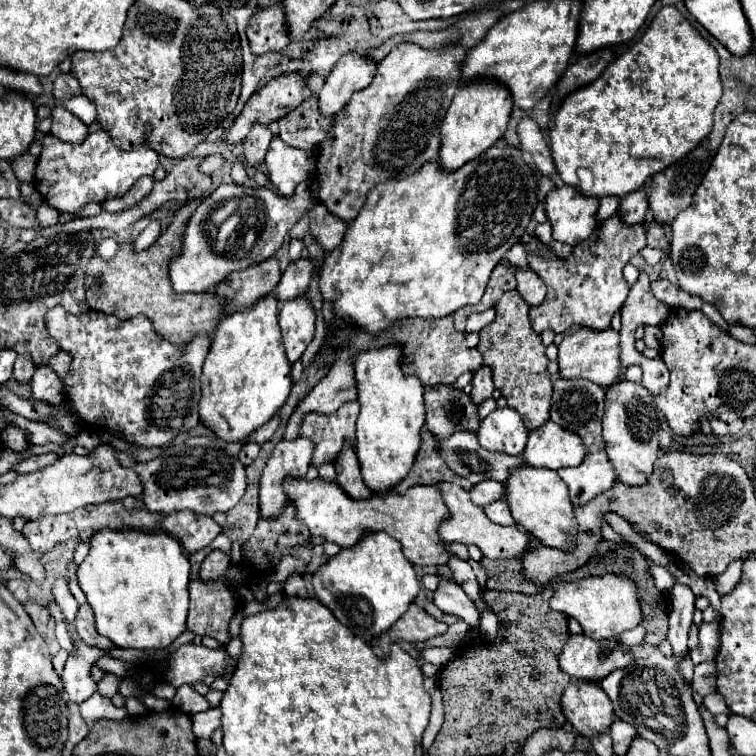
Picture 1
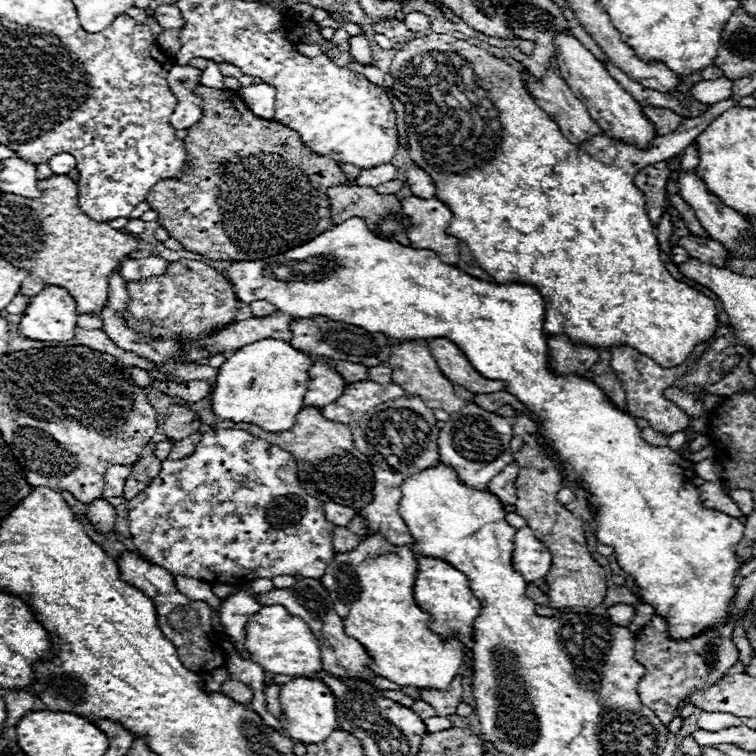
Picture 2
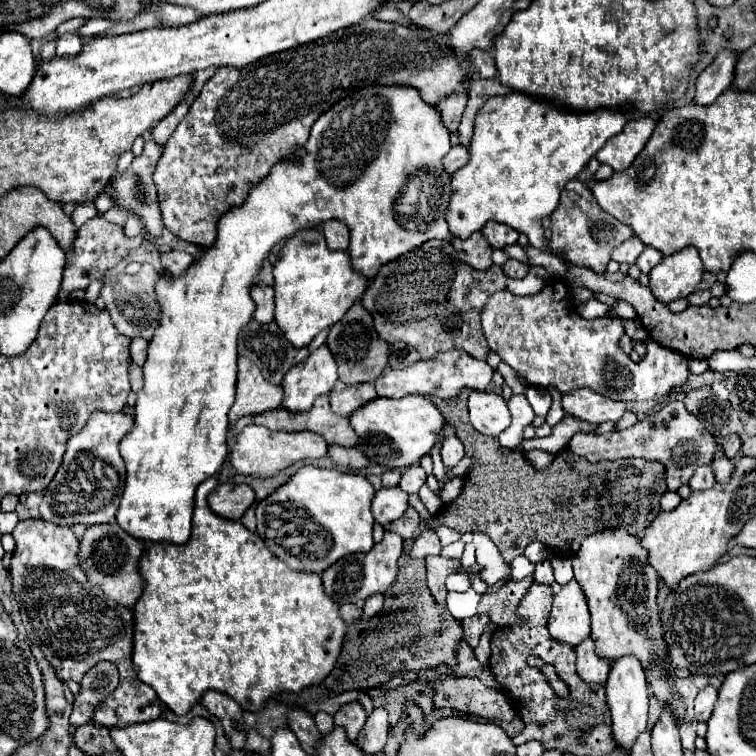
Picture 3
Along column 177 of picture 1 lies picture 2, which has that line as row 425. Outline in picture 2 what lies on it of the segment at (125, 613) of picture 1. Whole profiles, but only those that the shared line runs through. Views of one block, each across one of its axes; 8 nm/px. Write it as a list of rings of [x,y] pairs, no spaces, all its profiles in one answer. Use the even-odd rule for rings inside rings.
[[[350,218],[344,220],[342,224],[334,226],[332,230],[322,232],[320,236],[316,236],[314,240],[306,242],[304,246],[292,248],[288,252],[284,252],[282,256],[270,256],[266,260],[256,260],[256,262],[242,262],[242,260],[234,260],[230,262],[228,268],[228,280],[234,286],[236,298],[250,304],[254,300],[268,300],[272,302],[278,310],[294,316],[294,318],[310,318],[310,316],[326,316],[330,320],[338,320],[338,322],[346,322],[346,324],[354,324],[360,328],[366,328],[366,332],[382,332],[392,340],[428,340],[428,338],[448,338],[454,344],[458,344],[458,348],[462,348],[462,352],[468,356],[470,364],[474,364],[474,368],[478,368],[478,372],[482,372],[482,376],[490,376],[490,380],[506,380],[506,384],[510,386],[510,394],[514,394],[532,414],[538,416],[538,422],[542,426],[542,438],[546,440],[546,444],[550,446],[550,450],[554,452],[554,456],[558,456],[560,462],[568,462],[572,464],[572,472],[576,476],[576,484],[580,490],[584,490],[586,498],[588,498],[588,506],[592,510],[596,510],[594,522],[596,522],[596,540],[600,544],[612,546],[614,548],[614,556],[616,562],[620,564],[620,568],[624,572],[628,572],[634,580],[636,580],[636,594],[640,596],[642,602],[650,604],[654,608],[654,612],[658,612],[658,616],[666,616],[670,620],[670,636],[674,636],[676,640],[688,640],[690,636],[698,636],[698,632],[706,632],[710,628],[722,626],[728,620],[728,604],[732,602],[736,588],[734,588],[734,578],[742,566],[742,562],[738,560],[736,554],[736,546],[744,536],[744,524],[720,510],[714,508],[704,508],[700,502],[700,492],[698,488],[692,484],[694,478],[694,464],[690,460],[684,460],[678,452],[670,450],[668,446],[652,446],[642,438],[642,430],[636,424],[636,416],[632,416],[626,410],[616,408],[614,404],[610,404],[610,400],[606,400],[606,394],[586,376],[578,376],[578,374],[556,374],[550,370],[548,366],[548,344],[546,344],[546,334],[544,334],[544,300],[538,294],[536,288],[532,288],[530,284],[496,284],[496,282],[484,282],[478,280],[462,270],[458,270],[456,266],[444,264],[440,260],[440,256],[432,250],[424,250],[424,248],[412,248],[412,246],[402,246],[400,242],[392,242],[392,240],[382,240],[378,236],[374,236],[366,224],[360,218]]]

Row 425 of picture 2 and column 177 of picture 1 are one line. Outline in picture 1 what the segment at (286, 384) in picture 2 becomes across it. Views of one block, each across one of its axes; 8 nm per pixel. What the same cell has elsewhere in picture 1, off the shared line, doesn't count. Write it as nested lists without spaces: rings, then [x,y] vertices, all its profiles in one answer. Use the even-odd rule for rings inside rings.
[[[314,180],[300,182],[300,186],[296,186],[290,198],[284,198],[268,188],[248,188],[238,184],[218,186],[210,196],[206,196],[198,204],[184,228],[182,252],[168,264],[172,288],[180,294],[212,292],[214,286],[222,282],[230,272],[244,270],[250,264],[260,264],[272,258],[282,248],[284,240],[290,238],[290,230],[304,218],[304,214],[312,210],[312,204],[318,202],[318,190],[320,184]],[[222,208],[226,208],[230,214],[236,214],[240,222],[228,238],[224,252],[216,252],[216,222],[212,218],[216,216],[216,210]]]

